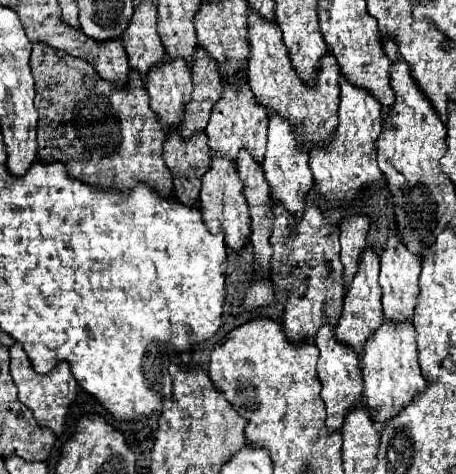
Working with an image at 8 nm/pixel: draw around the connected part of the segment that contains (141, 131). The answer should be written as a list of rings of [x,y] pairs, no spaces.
[[[33,43],[29,65],[35,77],[35,109],[39,113],[37,143],[41,163],[61,161],[65,163],[67,175],[101,189],[117,189],[121,193],[129,193],[137,183],[145,183],[153,187],[161,197],[173,195],[173,179],[163,161],[163,143],[167,133],[161,129],[157,115],[149,107],[149,95],[137,71],[131,71],[129,85],[125,89],[115,89],[103,81],[85,59],[69,55],[63,59],[63,51],[57,51],[47,43]]]

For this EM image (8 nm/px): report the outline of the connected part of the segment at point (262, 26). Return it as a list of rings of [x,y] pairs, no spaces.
[[[249,9],[249,69],[247,79],[249,87],[267,111],[277,111],[283,119],[289,119],[289,123],[297,123],[297,127],[305,127],[305,147],[309,147],[309,153],[313,147],[319,147],[329,135],[333,135],[333,127],[337,127],[337,107],[339,107],[339,65],[331,53],[327,53],[321,59],[321,69],[317,73],[315,85],[305,85],[295,69],[291,67],[289,53],[285,49],[281,29],[277,23],[265,21],[259,13]]]

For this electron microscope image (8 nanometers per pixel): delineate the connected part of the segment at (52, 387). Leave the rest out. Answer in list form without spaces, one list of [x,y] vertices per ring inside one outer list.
[[[15,343],[9,349],[9,355],[11,355],[11,377],[13,377],[13,381],[19,389],[21,403],[25,403],[33,411],[33,417],[35,417],[37,425],[51,429],[57,437],[63,435],[65,429],[67,429],[65,419],[67,419],[69,407],[71,407],[71,403],[75,401],[75,395],[77,395],[77,381],[75,381],[73,373],[69,371],[69,365],[59,363],[49,375],[39,375],[39,373],[33,371],[31,361],[27,359],[27,355],[25,355],[25,351],[19,343]]]

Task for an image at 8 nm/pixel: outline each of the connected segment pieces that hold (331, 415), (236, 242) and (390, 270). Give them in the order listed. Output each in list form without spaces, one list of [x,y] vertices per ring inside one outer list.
[[[323,325],[317,331],[315,345],[319,349],[317,375],[323,385],[321,399],[325,401],[325,407],[327,407],[327,431],[337,433],[343,427],[347,411],[355,409],[363,401],[363,379],[361,379],[361,369],[359,369],[359,355],[355,351],[351,351],[347,345],[341,345],[335,339],[333,327],[329,327],[329,325]]]
[[[213,153],[211,169],[203,175],[203,187],[201,187],[201,215],[205,219],[205,225],[211,233],[217,229],[223,229],[225,233],[225,245],[233,251],[239,251],[247,245],[251,235],[251,219],[247,201],[243,197],[243,183],[233,167],[233,161],[221,157],[219,153]]]
[[[391,231],[383,257],[381,257],[381,275],[379,275],[379,283],[383,289],[383,311],[385,311],[385,319],[389,319],[391,323],[405,323],[411,321],[413,311],[417,307],[417,279],[421,273],[421,261],[417,259],[417,255],[413,255],[399,239],[399,235],[395,235],[395,231]]]

